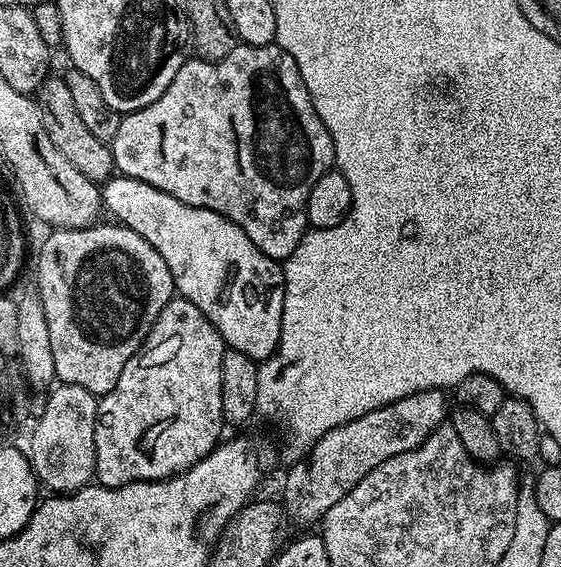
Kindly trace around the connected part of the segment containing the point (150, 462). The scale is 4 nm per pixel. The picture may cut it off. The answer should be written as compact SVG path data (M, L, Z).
M173 296L167 303L167 307L163 307L159 319L155 319L151 331L145 342L139 347L139 351L135 351L135 355L131 355L131 359L127 359L122 373L119 374L119 383L115 383L115 387L111 387L111 391L104 394L97 402L95 467L93 468L96 484L107 487L123 487L127 483L136 481L163 481L167 477L176 477L178 473L184 473L192 465L203 460L212 449L217 448L223 437L221 429L226 428L223 419L223 399L221 398L221 364L226 352L225 340L219 335L219 331L211 323L211 319L207 319L207 315L203 315L203 311L199 311L199 307L195 307L195 303L191 303L186 297Z

